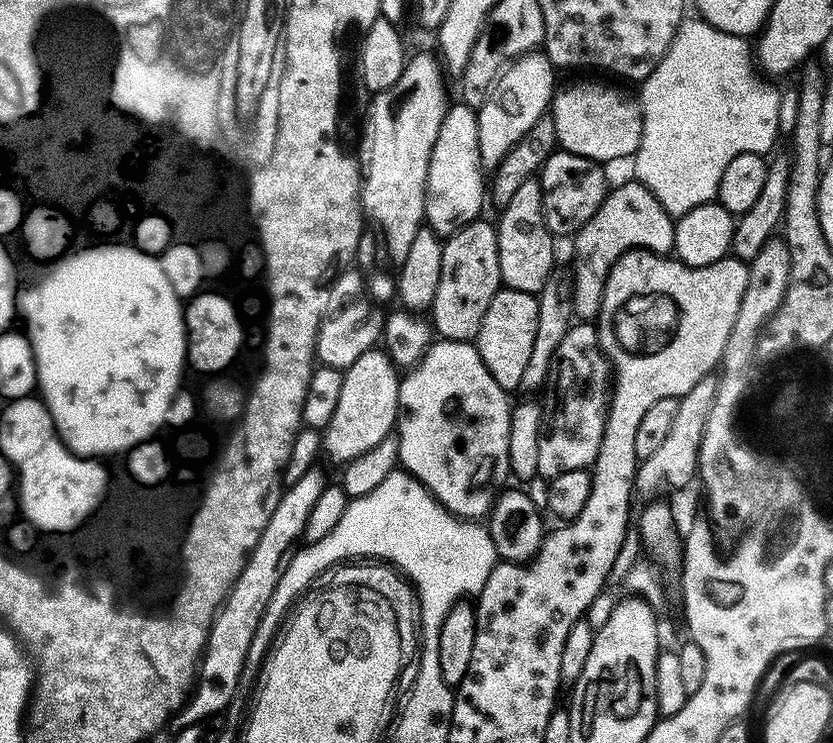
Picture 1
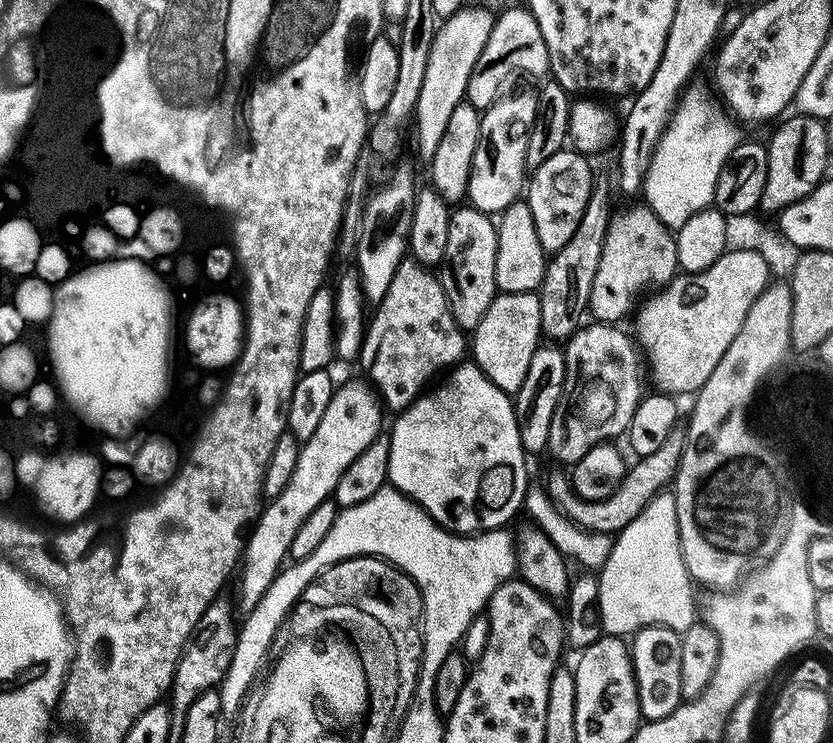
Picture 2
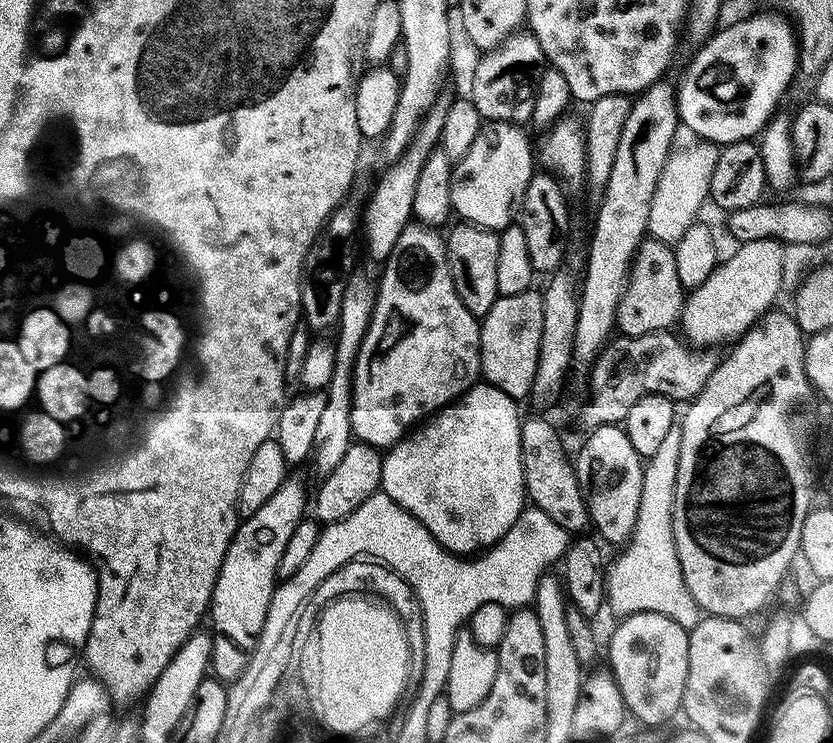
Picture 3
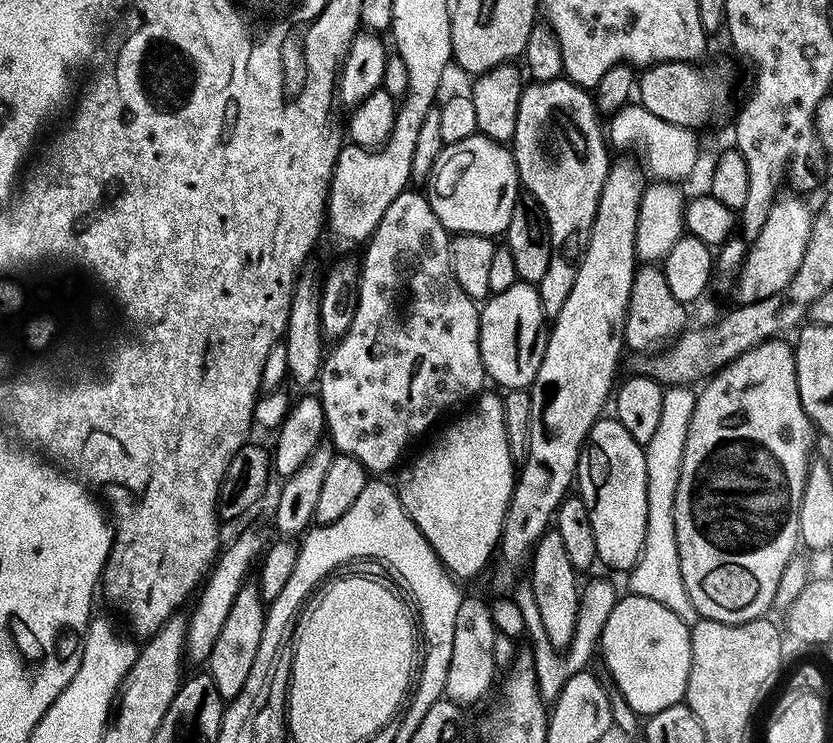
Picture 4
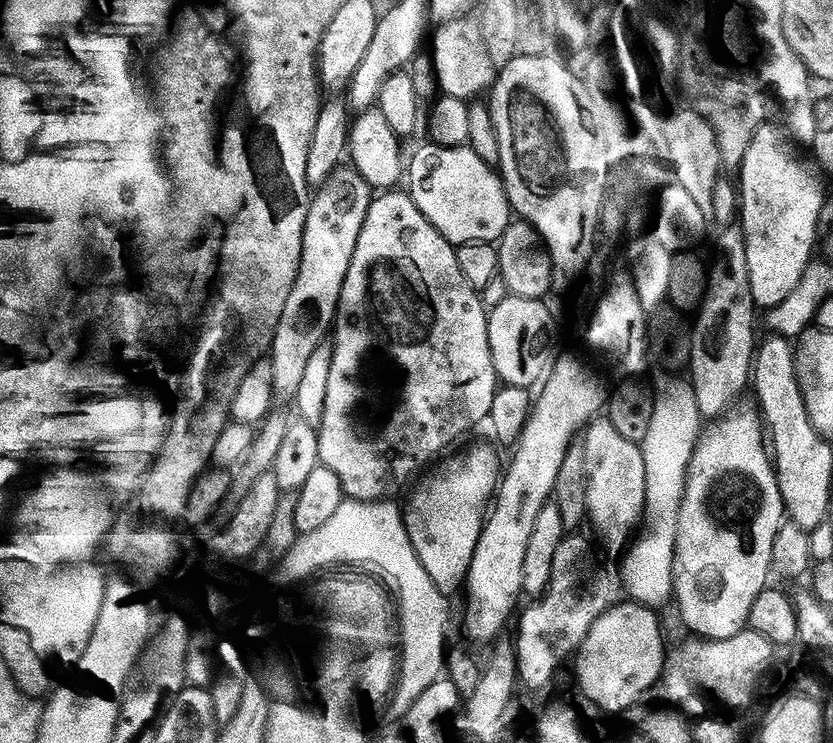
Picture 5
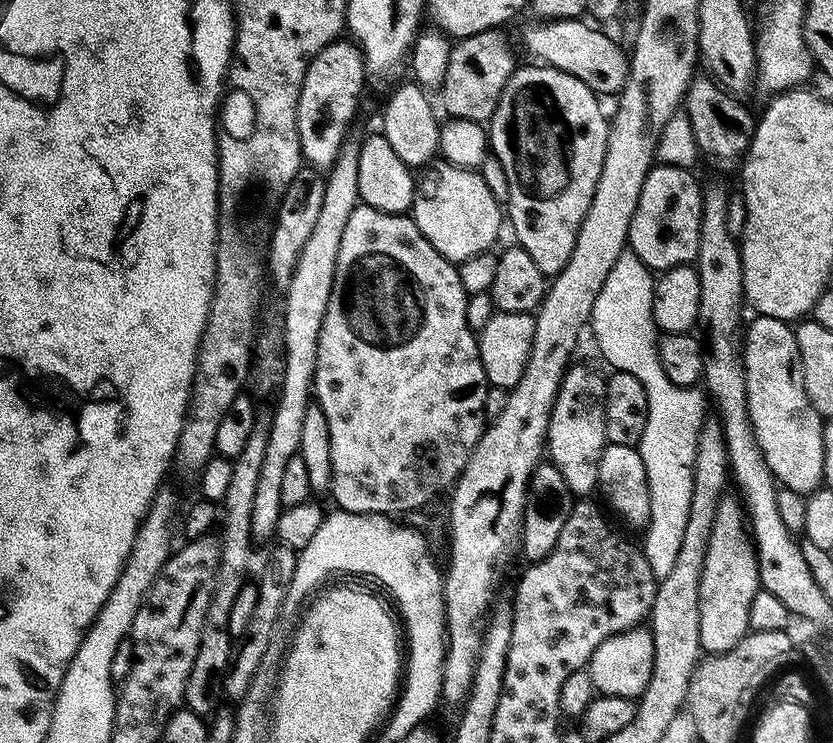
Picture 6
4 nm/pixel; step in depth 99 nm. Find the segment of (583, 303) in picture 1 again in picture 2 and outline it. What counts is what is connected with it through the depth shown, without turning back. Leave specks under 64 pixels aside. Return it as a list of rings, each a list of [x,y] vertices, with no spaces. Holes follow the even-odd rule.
[[[641,206],[628,208],[625,212],[617,211],[612,217],[612,223],[608,225],[602,262],[594,278],[591,315],[596,315],[593,317],[601,324],[619,325],[619,320],[626,319],[628,315],[629,319],[637,311],[638,301],[645,293],[652,289],[665,288],[676,279],[680,271],[673,229],[667,228],[652,208]]]

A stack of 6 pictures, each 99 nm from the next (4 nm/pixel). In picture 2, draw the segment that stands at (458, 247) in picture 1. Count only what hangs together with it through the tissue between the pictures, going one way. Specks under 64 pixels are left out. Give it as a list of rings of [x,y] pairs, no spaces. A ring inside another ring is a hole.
[[[471,206],[457,207],[451,215],[449,241],[438,275],[444,284],[456,324],[464,329],[465,333],[472,334],[482,322],[482,318],[486,318],[486,310],[490,310],[498,295],[496,275],[500,229],[489,213],[480,212]]]

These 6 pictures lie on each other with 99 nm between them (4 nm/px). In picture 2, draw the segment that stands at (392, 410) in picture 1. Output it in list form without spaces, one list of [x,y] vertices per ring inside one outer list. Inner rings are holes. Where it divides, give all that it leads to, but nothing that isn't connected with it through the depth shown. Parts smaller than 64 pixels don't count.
[[[361,380],[341,383],[337,387],[330,402],[330,410],[326,410],[324,427],[314,433],[314,438],[303,441],[298,470],[294,470],[290,486],[286,486],[284,493],[263,509],[262,515],[251,529],[252,537],[249,540],[247,537],[246,547],[242,552],[242,567],[238,572],[240,604],[245,608],[245,613],[250,614],[256,609],[266,590],[270,590],[270,586],[280,576],[294,546],[294,538],[298,538],[298,530],[302,530],[306,518],[310,518],[310,514],[314,514],[318,506],[329,503],[335,497],[342,474],[346,474],[346,470],[354,466],[354,461],[370,447],[372,440],[382,435],[383,428],[380,427],[384,424],[384,416],[386,417],[382,401],[375,387]],[[360,432],[368,434],[359,440]]]

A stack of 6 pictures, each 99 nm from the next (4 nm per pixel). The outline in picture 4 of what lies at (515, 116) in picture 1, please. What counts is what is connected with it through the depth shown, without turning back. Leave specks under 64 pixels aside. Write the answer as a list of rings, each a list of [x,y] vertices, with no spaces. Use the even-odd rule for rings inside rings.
[[[479,134],[462,138],[440,156],[434,168],[435,176],[436,181],[433,182],[432,188],[436,192],[429,191],[427,197],[432,204],[434,214],[449,233],[463,234],[469,232],[470,234],[493,238],[499,237],[499,232],[500,235],[507,233],[510,218],[518,207],[516,195],[521,194],[522,187],[513,153],[501,141],[492,140],[488,136]]]

